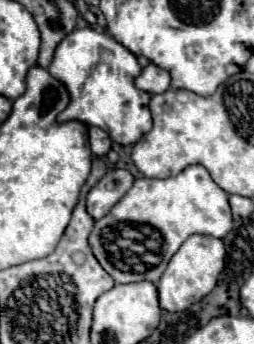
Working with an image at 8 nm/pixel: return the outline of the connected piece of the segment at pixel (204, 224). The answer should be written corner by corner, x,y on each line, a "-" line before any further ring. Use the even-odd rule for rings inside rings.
200,164
188,166
178,176
156,180
156,178
138,178
134,180
132,188
124,198
102,218
94,224
94,230
90,234
90,248
94,256
100,262
100,266
112,276
115,283
127,284
141,280
158,282
162,276
168,260
172,254
180,248
180,244
192,236
192,234
208,234
214,238
224,238
232,230
232,214
228,206
228,194
210,178
208,170
-
116,222
136,222
136,224
150,224
164,236
164,258
158,266
146,270
144,273
120,272
110,260
108,252
104,249
100,232
106,226
116,226

